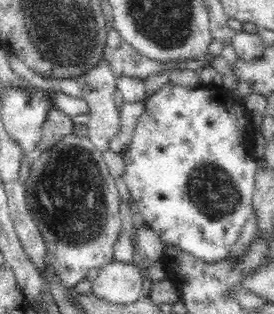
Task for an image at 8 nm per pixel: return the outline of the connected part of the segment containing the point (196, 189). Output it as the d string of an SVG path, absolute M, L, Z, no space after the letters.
M166 83L158 92L149 96L145 102L145 111L143 116L137 123L137 128L132 142L128 146L128 150L123 151L123 159L125 160L126 170L122 175L126 187L130 191L130 195L135 199L139 213L145 221L144 225L150 227L165 244L165 247L175 247L184 254L189 254L193 258L197 258L200 262L209 265L222 262L235 242L242 234L243 226L252 216L252 197L256 190L256 174L257 174L257 156L254 153L253 141L255 139L255 125L252 122L251 114L243 105L241 99L235 98L225 88L217 84L215 86L199 85L189 89L174 83Z

